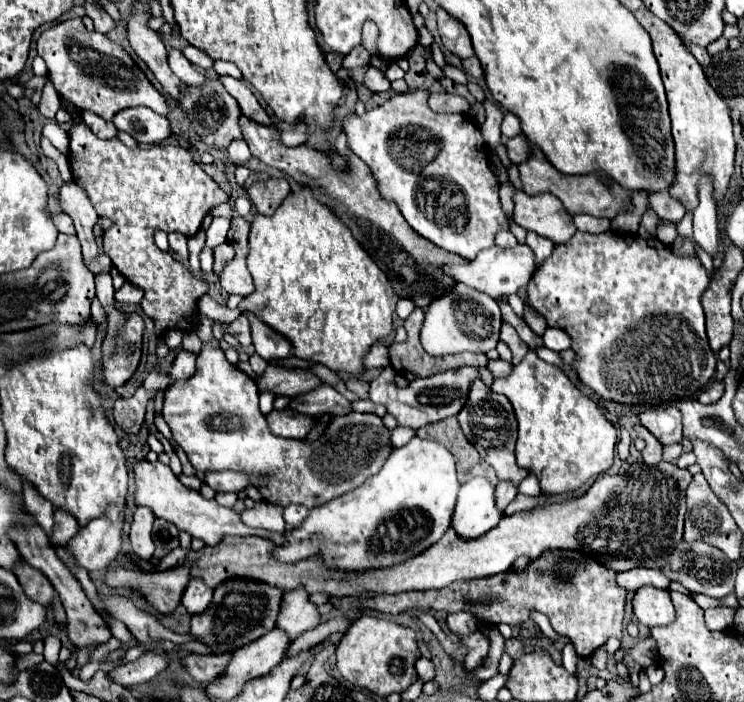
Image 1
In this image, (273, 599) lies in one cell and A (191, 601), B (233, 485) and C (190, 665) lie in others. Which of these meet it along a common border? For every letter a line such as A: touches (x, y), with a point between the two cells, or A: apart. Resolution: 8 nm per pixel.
A: touches (208, 605)
B: apart
C: touches (222, 653)

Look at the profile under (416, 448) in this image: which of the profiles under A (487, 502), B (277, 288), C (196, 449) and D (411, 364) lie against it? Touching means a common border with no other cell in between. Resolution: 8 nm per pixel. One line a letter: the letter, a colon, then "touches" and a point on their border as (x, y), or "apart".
A: touches (454, 505)
B: apart
C: touches (355, 487)
D: apart

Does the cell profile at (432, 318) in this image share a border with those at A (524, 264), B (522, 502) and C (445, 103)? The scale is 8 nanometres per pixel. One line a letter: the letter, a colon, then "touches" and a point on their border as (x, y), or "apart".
A: touches (470, 286)
B: apart
C: apart

